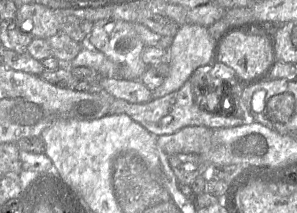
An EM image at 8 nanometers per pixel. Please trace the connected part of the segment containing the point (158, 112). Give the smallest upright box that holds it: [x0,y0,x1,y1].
[99,80,255,138]

